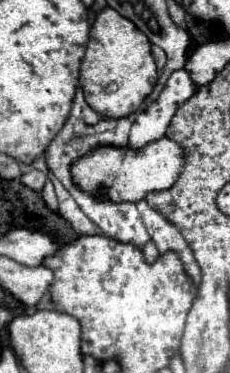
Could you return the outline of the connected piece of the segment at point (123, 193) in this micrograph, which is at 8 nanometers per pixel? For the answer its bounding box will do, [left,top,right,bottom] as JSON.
[71,138,185,204]

